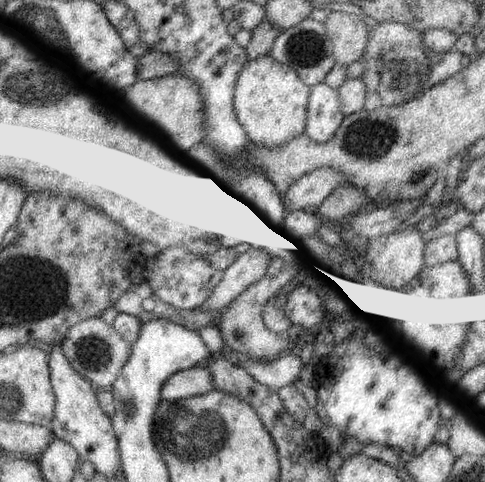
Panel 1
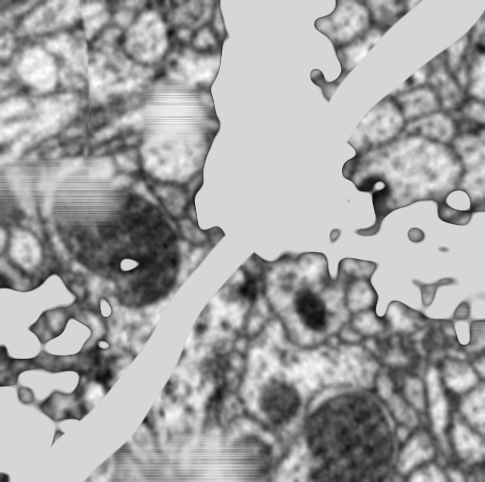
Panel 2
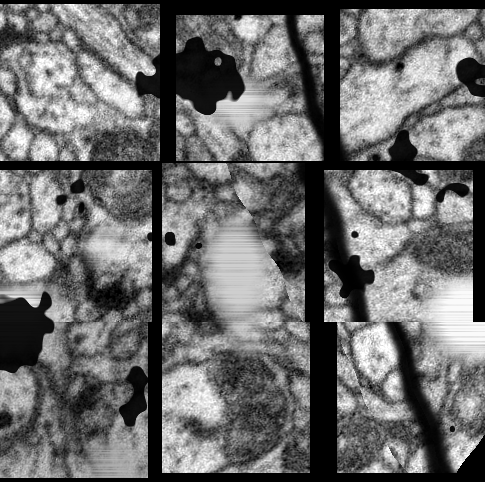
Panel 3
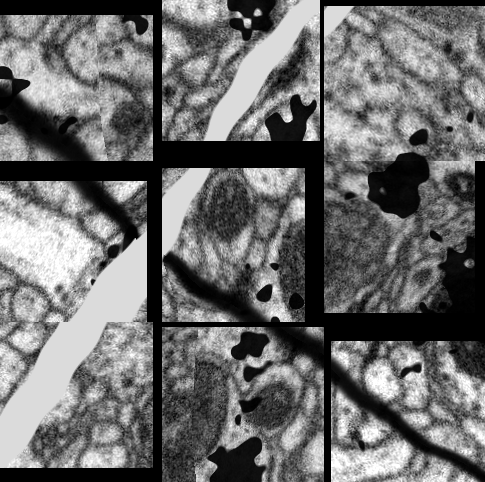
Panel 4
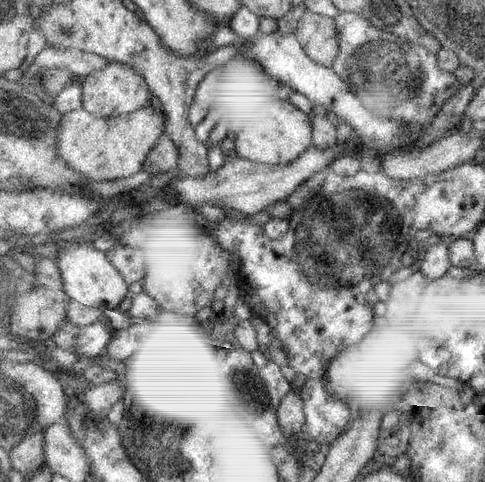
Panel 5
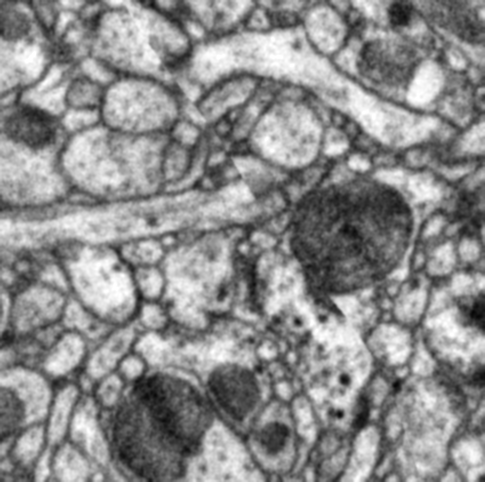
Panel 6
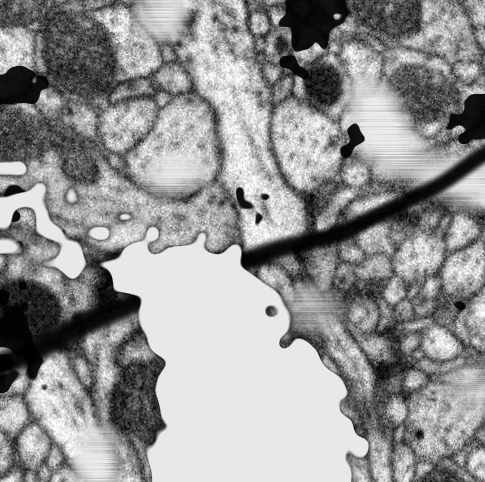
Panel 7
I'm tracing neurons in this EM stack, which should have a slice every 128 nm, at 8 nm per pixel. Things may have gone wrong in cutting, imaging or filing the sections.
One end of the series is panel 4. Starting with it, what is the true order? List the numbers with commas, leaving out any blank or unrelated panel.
4, 2, 6, 5, 3, 7, 1

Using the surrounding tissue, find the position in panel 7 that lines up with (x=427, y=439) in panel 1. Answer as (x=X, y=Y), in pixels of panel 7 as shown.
(x=392, y=431)

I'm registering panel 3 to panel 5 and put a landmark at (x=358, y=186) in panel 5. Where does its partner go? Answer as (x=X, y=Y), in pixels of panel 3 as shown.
(x=147, y=124)

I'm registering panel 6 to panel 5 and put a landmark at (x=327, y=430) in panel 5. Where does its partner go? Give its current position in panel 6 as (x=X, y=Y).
(x=318, y=435)

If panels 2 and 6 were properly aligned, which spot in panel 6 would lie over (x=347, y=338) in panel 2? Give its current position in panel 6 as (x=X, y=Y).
(x=160, y=324)

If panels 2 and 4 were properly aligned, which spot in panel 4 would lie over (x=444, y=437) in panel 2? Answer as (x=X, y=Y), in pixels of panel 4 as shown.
(x=76, y=414)

